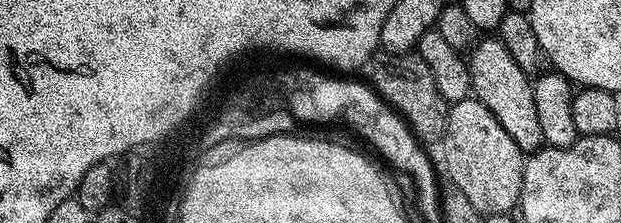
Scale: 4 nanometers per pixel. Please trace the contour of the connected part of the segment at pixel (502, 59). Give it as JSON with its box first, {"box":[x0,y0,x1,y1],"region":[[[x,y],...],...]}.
{"box":[467,37,545,152],"region":[[[500,37],[482,38],[472,47],[473,55],[470,53],[467,58],[473,85],[472,97],[481,102],[487,112],[491,112],[495,120],[499,120],[499,124],[503,124],[503,132],[507,132],[507,136],[511,136],[511,140],[519,144],[522,152],[542,149],[545,137],[543,127],[539,124],[539,116],[535,113],[535,92],[530,75],[519,68]]]}

